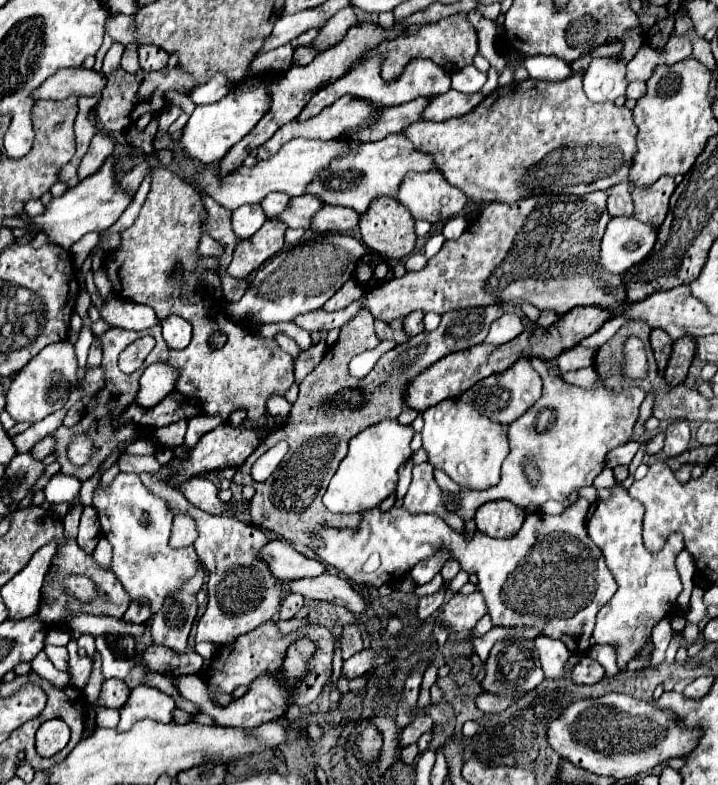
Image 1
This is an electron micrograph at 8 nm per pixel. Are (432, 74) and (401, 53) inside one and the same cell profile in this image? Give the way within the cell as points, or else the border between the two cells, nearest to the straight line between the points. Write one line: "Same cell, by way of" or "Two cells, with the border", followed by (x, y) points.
Two cells, with the border (391, 80), (396, 80), (413, 58), (430, 59), (430, 61), (435, 62), (435, 64), (438, 64), (450, 73)

